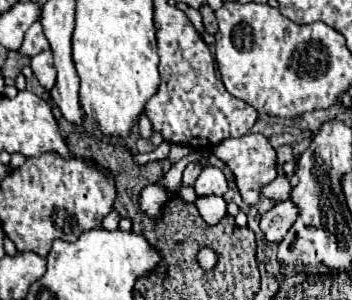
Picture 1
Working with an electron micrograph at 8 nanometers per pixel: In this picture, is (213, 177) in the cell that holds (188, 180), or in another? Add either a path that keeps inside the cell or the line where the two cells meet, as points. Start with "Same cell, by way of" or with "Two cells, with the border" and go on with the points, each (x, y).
Two cells, with the border (194, 186), (195, 182), (197, 181), (197, 178), (199, 177), (199, 174), (201, 174), (202, 172), (203, 164)

